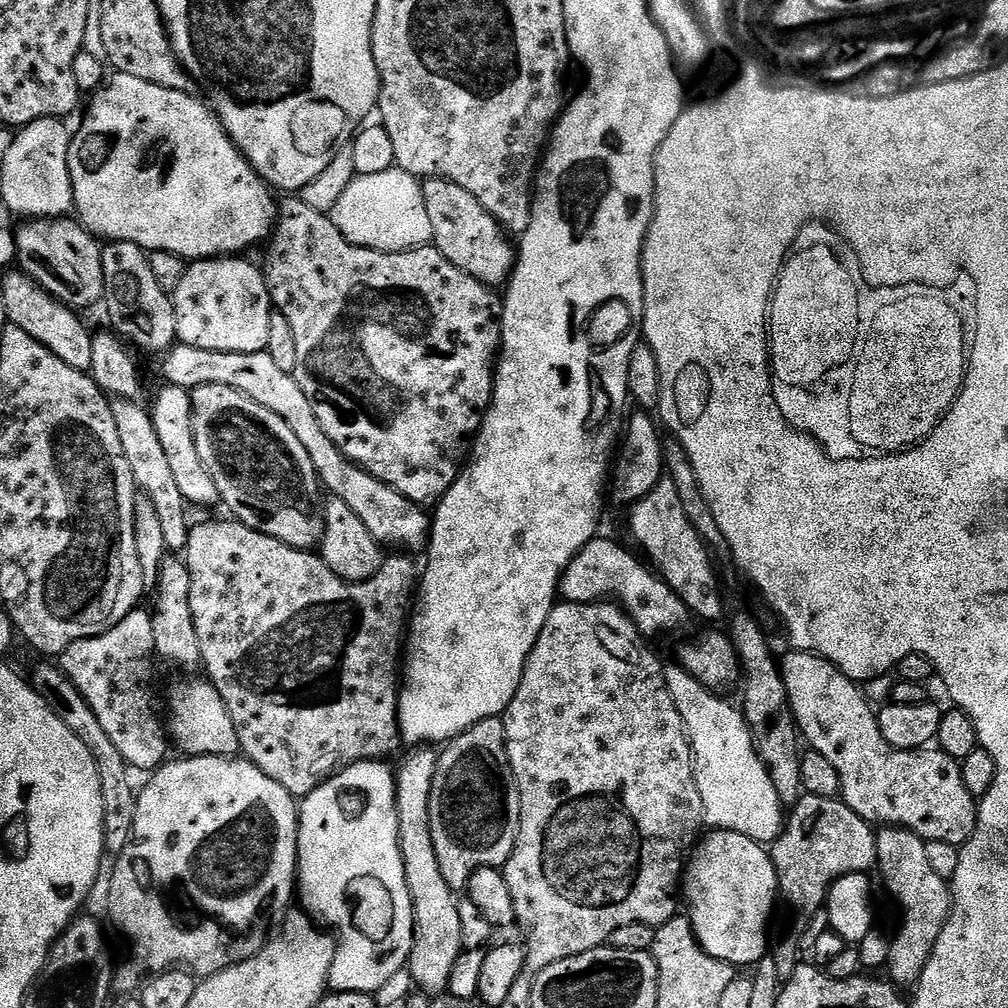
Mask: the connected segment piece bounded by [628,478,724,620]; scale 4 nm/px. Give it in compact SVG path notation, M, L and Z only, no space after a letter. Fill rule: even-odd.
M661 478L654 490L650 490L650 494L631 505L629 512L632 513L628 516L628 532L637 544L635 547L643 553L647 563L655 569L660 579L670 585L674 594L678 594L678 598L682 598L693 617L701 616L704 620L718 619L724 612L724 600L720 597L722 584L718 579L713 557L679 505L674 482L669 478Z

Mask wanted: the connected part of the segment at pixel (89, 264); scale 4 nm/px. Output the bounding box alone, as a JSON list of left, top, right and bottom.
[14,218,104,310]

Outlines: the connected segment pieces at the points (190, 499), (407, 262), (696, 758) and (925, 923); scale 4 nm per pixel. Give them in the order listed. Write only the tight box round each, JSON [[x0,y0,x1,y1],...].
[[150,383,220,505],[262,198,502,506],[664,667,786,845],[875,826,952,989]]

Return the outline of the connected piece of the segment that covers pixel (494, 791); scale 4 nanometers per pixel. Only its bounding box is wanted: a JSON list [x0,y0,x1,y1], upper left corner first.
[430,716,520,890]

